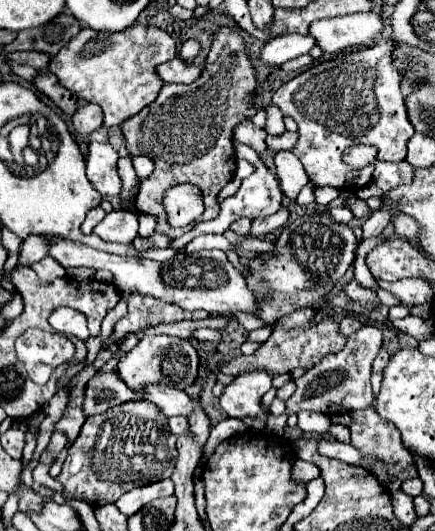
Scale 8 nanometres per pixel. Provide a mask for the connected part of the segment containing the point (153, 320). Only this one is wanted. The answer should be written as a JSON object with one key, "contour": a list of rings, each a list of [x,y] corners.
{"contour":[[[139,298],[137,306],[129,308],[131,312],[121,318],[115,328],[113,328],[113,336],[115,336],[115,344],[121,346],[121,342],[139,330],[163,324],[163,322],[179,322],[179,320],[197,320],[197,318],[209,318],[207,312],[199,310],[199,312],[187,312],[175,304],[167,304],[167,302],[159,302],[155,298]]]}

